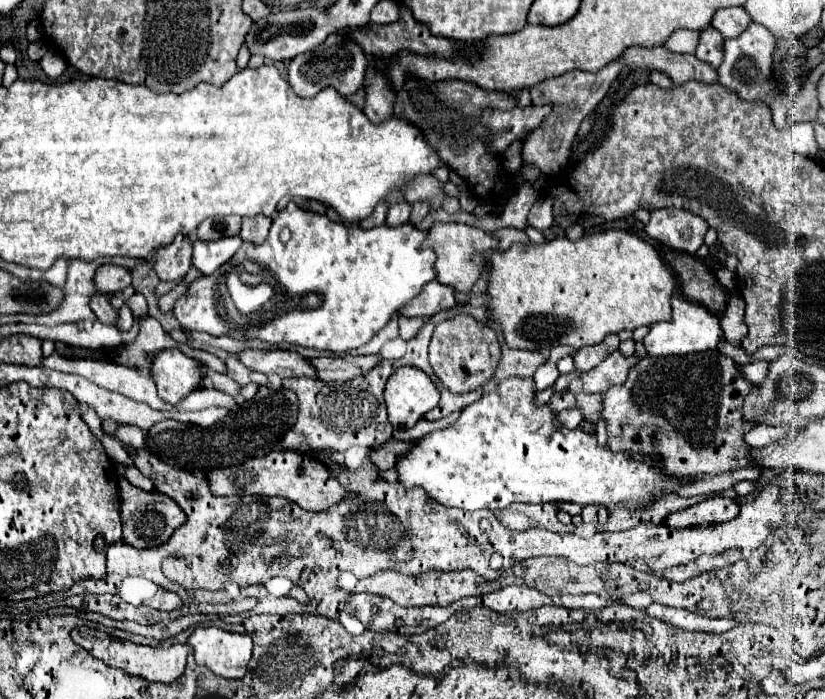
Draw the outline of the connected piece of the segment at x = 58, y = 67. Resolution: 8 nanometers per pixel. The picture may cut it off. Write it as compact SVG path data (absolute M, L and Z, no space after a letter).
M49 50L43 58L41 58L41 68L43 68L43 72L51 78L51 80L57 80L61 74L63 74L63 70L65 70L65 66L67 66L67 62L65 62L65 58L61 56L61 54L57 54L57 52L53 52L53 50Z

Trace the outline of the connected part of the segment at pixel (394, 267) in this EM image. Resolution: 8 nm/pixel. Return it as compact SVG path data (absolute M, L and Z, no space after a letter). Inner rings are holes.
M289 202L275 216L269 236L261 246L244 242L237 253L244 253L244 261L253 260L277 276L277 282L285 292L293 296L317 294L317 310L289 310L259 328L233 330L217 312L219 272L215 272L211 276L195 278L187 286L187 292L175 300L173 314L187 332L199 330L211 336L229 334L239 340L259 338L267 344L291 342L305 348L343 354L367 344L411 298L421 292L423 284L437 278L433 270L435 252L431 248L419 248L423 238L427 238L427 232L417 230L411 224L401 224L397 228L383 224L363 230L355 224L335 222L327 214L309 212L295 202ZM285 228L289 228L287 240L283 240Z

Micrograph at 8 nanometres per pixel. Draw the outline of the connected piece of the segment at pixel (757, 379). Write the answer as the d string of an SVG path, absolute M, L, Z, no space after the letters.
M753 362L753 364L741 366L741 368L743 368L745 378L749 378L749 380L755 382L755 384L765 382L765 378L767 378L767 374L769 374L769 362Z

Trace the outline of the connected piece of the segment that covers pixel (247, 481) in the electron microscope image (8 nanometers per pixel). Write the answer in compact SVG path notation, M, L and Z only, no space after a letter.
M271 452L263 458L253 458L243 464L243 470L251 472L251 478L239 478L229 474L227 468L213 468L211 474L207 472L209 488L215 496L231 496L231 494L265 494L265 496L283 496L297 502L305 510L323 510L331 504L339 502L345 496L345 490L339 482L331 476L331 472L301 452Z

